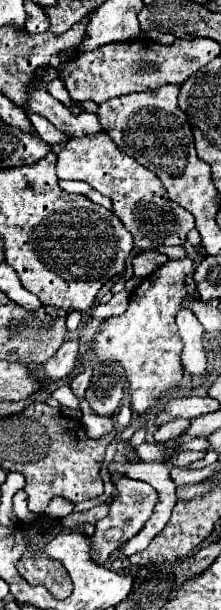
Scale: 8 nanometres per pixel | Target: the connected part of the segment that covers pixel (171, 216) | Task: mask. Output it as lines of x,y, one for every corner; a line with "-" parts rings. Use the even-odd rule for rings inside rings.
99,131
93,137
69,139
57,159
57,177
87,181
93,189
107,195
113,201
113,213
135,239
135,253
153,251
159,245
183,245
187,241
187,233
195,229
193,215
187,209
181,209
181,205
173,205
173,201
169,201
161,179
133,161
127,153
121,153
105,131

